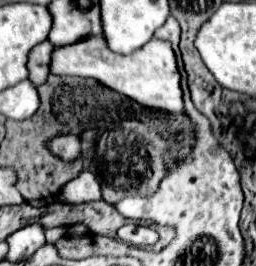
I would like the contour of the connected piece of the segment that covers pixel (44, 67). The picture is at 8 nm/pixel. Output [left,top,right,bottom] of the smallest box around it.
[28,40,54,86]

